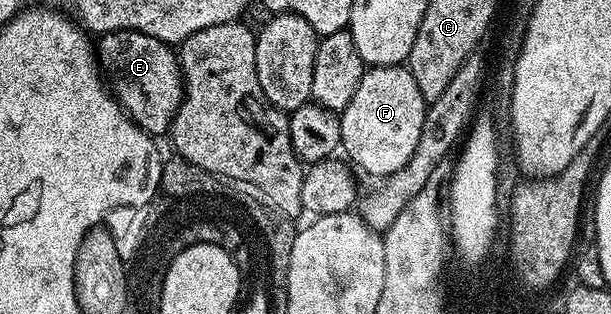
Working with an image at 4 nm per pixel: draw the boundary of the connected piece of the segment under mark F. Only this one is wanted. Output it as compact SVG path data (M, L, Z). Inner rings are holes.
M408 65L368 67L359 80L359 88L355 88L355 96L351 96L351 104L339 114L340 149L343 154L345 150L344 157L354 167L357 165L359 169L374 174L377 180L399 172L399 168L415 156L419 136L423 133L426 105L423 92L419 92L419 84L415 84L415 76L411 76Z

